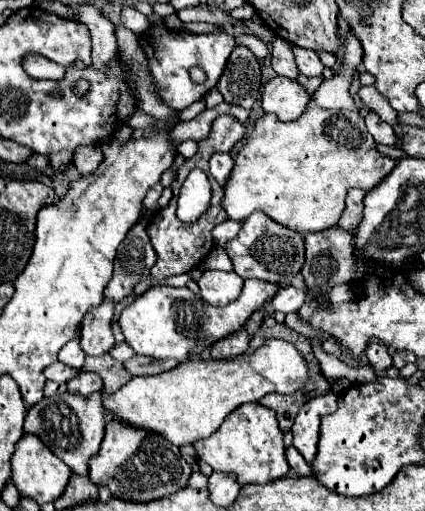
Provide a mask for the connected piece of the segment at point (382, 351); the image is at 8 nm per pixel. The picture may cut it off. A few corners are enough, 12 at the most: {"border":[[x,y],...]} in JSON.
{"border":[[369,343],[367,359],[377,375],[393,363],[389,349],[381,343]]}

